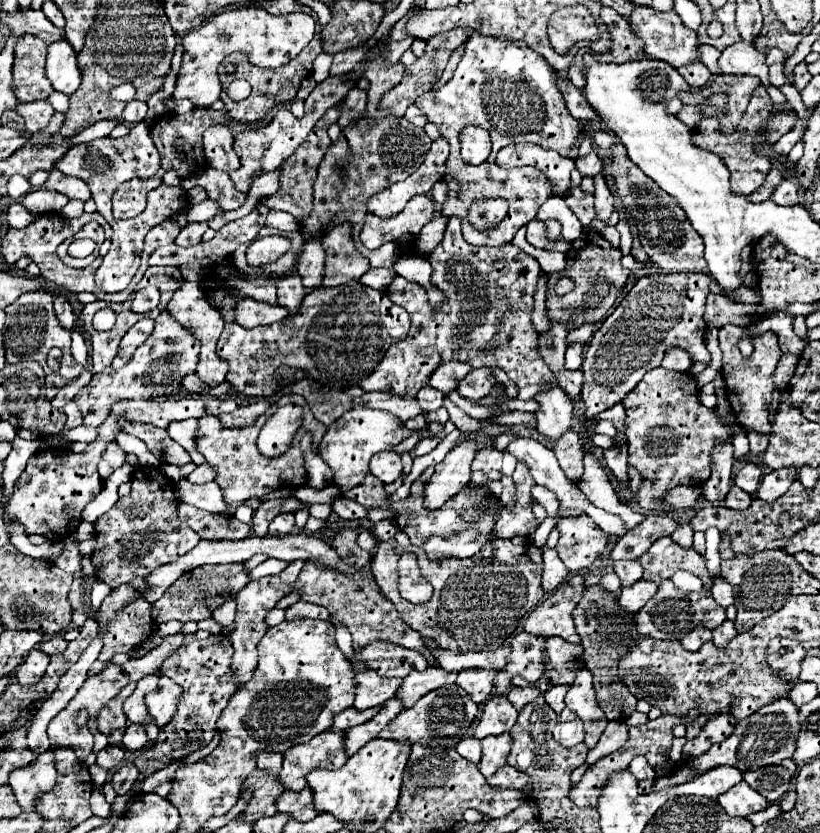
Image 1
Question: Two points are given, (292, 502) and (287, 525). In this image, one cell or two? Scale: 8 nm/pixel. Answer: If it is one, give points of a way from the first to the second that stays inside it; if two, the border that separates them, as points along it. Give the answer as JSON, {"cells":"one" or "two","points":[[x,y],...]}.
{"cells":"two","points":[[268,535],[267,532],[270,523],[274,520],[274,517],[276,517],[276,515],[279,515],[280,513],[294,512]]}

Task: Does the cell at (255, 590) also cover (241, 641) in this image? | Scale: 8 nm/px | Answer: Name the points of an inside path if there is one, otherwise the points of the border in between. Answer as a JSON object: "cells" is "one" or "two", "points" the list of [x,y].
{"cells":"one","points":[[250,615]]}

